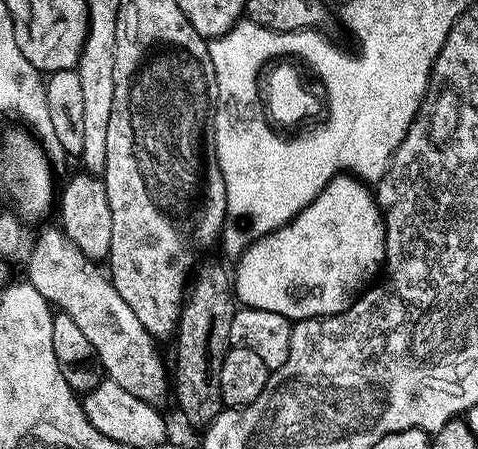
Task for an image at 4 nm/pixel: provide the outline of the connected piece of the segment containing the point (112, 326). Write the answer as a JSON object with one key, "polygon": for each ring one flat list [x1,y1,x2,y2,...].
{"polygon":[[54,227,42,231,37,236,26,260,25,277,52,306,72,316,76,326,87,336,88,342,95,346,107,379,116,382,124,390,128,390,129,394,134,394,136,398,148,404,161,405,160,402,165,398,166,391,169,388,171,391,172,380,171,377,170,380,166,377,166,364,162,361,153,338,150,337,151,329,142,324,140,318,136,318,132,306,128,306,128,302,120,298,120,292,116,290,109,277,97,268,99,267,89,260,77,245,65,237,61,229]]}

